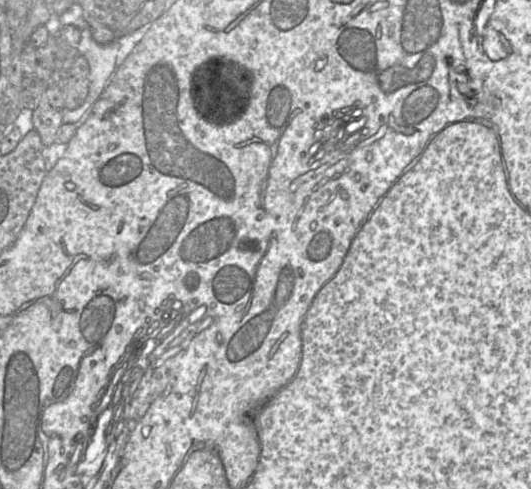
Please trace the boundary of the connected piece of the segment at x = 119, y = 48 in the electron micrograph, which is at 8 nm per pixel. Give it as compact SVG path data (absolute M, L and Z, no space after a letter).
M146 24L132 33L116 37L114 41L106 45L100 45L93 39L91 28L83 28L80 30L81 38L77 49L80 55L86 58L90 67L89 91L84 103L81 106L74 110L66 110L64 112L62 116L63 123L74 124L87 110L90 110L86 120L88 119L93 106L98 101L113 76L116 74L118 68L122 65L123 61L131 53L134 47L140 42L146 32L149 30L149 27L150 24Z

